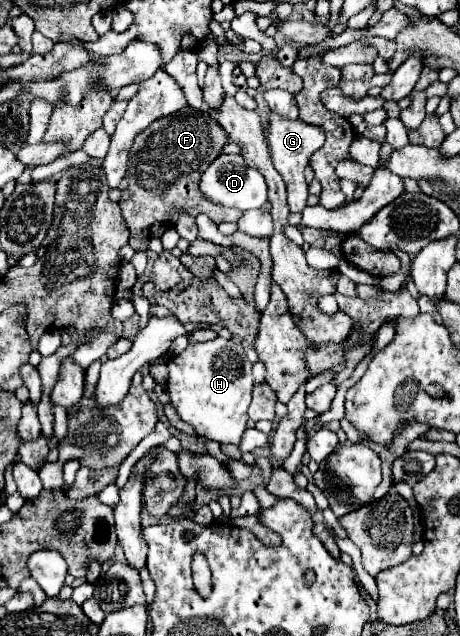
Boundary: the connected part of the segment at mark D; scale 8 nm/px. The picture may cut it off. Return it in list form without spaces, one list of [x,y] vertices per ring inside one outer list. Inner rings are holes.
[[[221,154],[219,160],[215,160],[207,172],[201,178],[201,190],[205,192],[205,196],[213,202],[219,202],[223,206],[231,206],[237,208],[241,212],[251,210],[251,208],[261,208],[267,200],[267,186],[265,186],[265,178],[255,172],[255,168],[247,166],[243,156],[235,156],[235,154]]]

